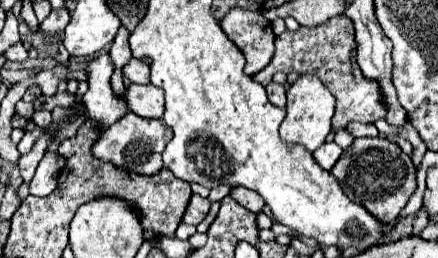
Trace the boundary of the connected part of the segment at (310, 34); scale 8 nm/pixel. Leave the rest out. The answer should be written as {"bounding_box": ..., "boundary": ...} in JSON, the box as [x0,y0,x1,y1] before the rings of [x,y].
{"bounding_box":[252,16,388,128],"boundary":[[[334,16],[326,24],[308,28],[302,26],[296,32],[284,30],[280,36],[276,36],[276,52],[270,64],[252,76],[262,86],[268,86],[272,82],[272,76],[276,72],[298,72],[298,74],[314,74],[318,76],[324,86],[334,94],[336,98],[336,114],[332,118],[332,128],[346,128],[348,122],[370,122],[386,118],[388,106],[384,104],[384,96],[380,96],[380,84],[376,80],[368,80],[362,72],[354,70],[352,58],[356,52],[354,42],[354,24],[348,20],[348,16]]]}

